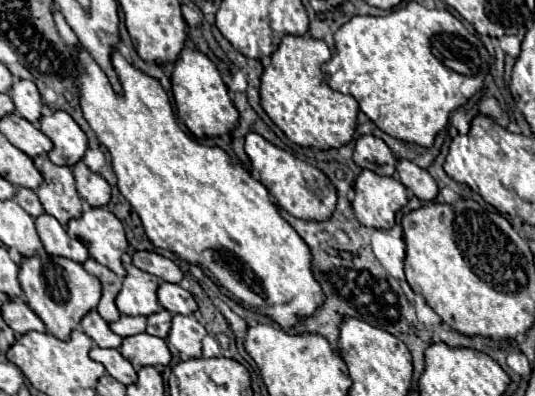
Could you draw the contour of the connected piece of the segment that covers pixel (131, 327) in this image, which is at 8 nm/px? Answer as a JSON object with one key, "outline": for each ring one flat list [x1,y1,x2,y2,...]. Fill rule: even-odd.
{"outline":[[120,315,118,321,110,323,110,329,118,333,120,337,130,337,136,333,142,333,146,329,146,317,130,317,130,315]]}

